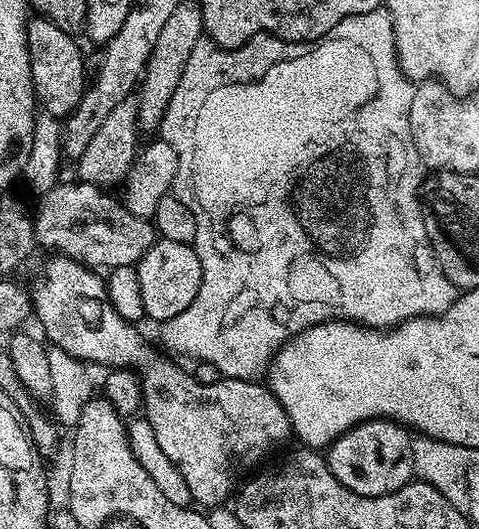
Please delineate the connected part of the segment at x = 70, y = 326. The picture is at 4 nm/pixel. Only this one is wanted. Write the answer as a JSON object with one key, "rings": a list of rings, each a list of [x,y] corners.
{"rings":[[[51,257],[47,263],[47,279],[41,280],[35,291],[33,287],[30,296],[34,318],[39,318],[44,333],[51,338],[50,342],[63,349],[69,357],[86,365],[100,363],[103,369],[130,369],[141,376],[142,414],[153,427],[153,437],[157,439],[161,453],[165,453],[175,469],[180,471],[189,487],[192,500],[196,504],[199,502],[200,508],[215,509],[226,504],[223,502],[232,498],[240,480],[250,476],[256,470],[254,467],[266,455],[273,454],[278,447],[286,445],[287,438],[292,438],[291,422],[285,409],[262,382],[220,377],[215,383],[201,383],[194,374],[186,375],[177,364],[155,355],[154,349],[143,340],[142,333],[138,331],[140,328],[134,323],[128,323],[121,317],[121,313],[113,309],[104,276],[98,270],[84,267],[75,259]]]}

